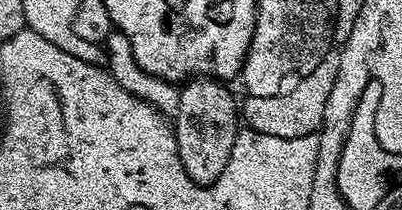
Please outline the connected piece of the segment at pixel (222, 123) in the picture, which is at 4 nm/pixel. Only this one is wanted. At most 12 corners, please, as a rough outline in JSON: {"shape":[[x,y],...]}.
{"shape":[[195,77],[172,126],[188,177],[209,187],[240,130],[225,82]]}

